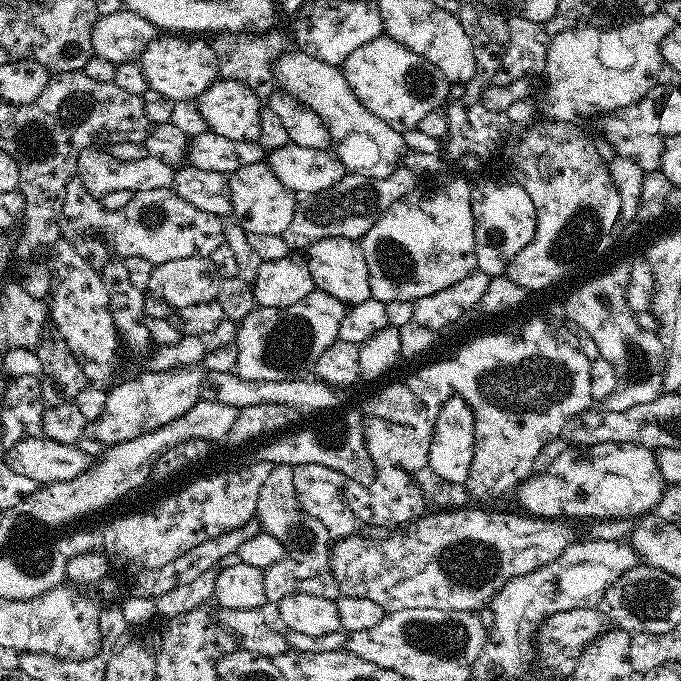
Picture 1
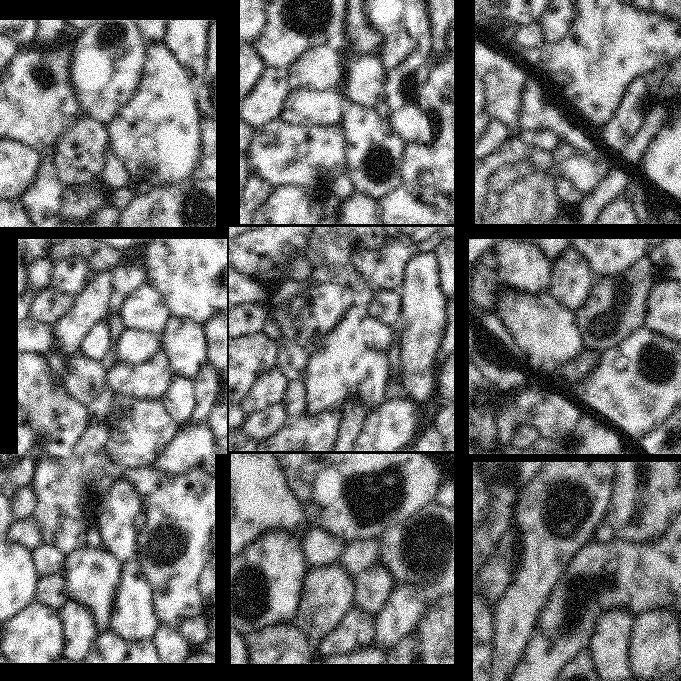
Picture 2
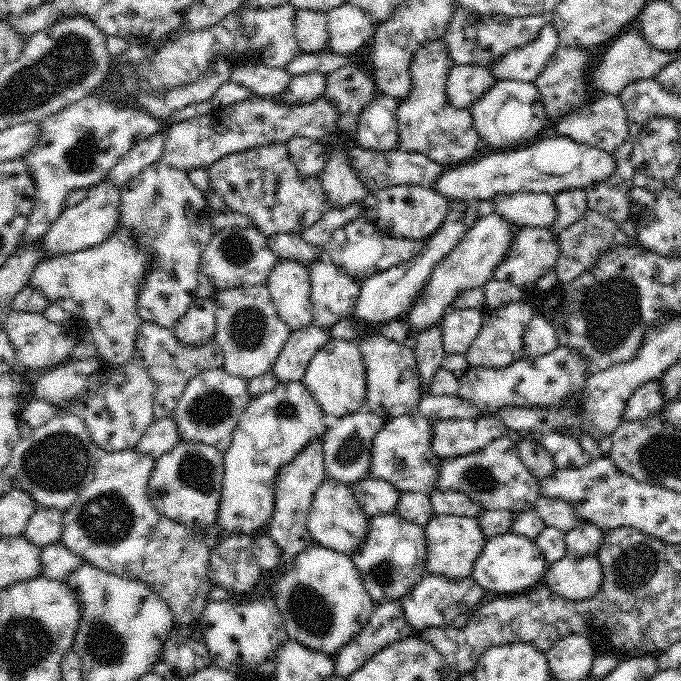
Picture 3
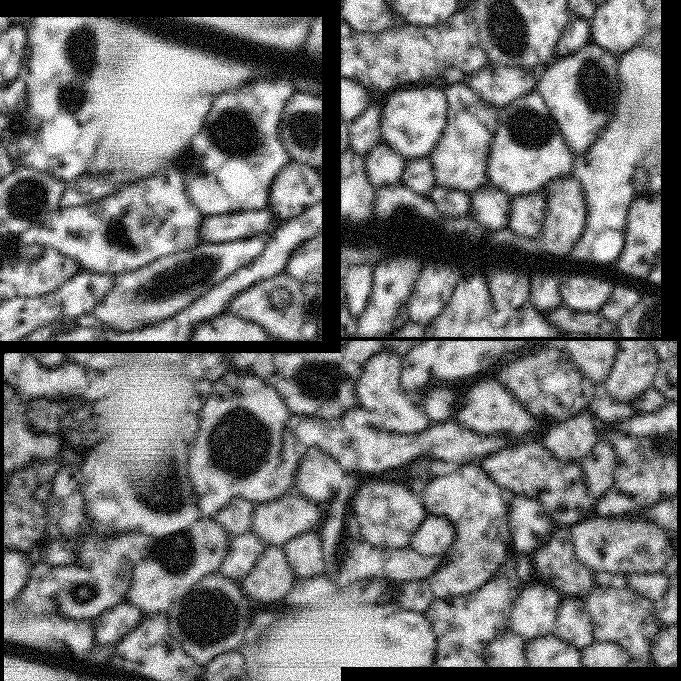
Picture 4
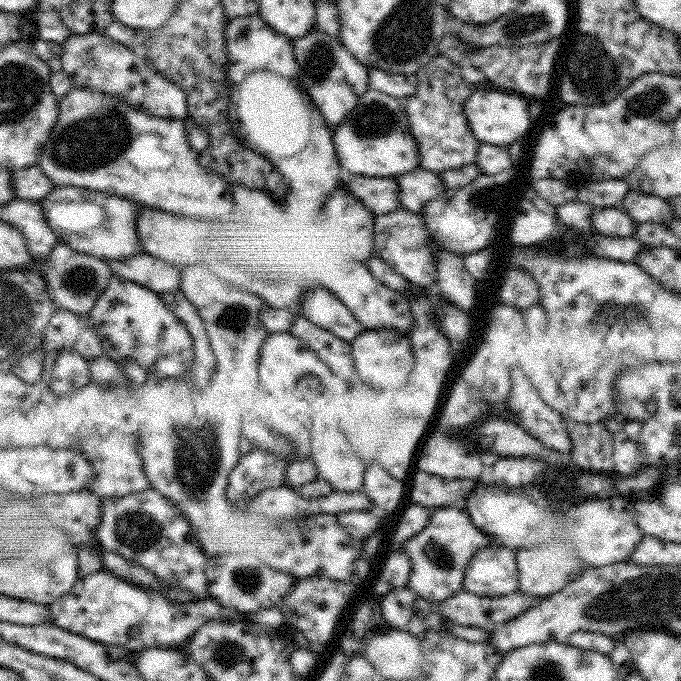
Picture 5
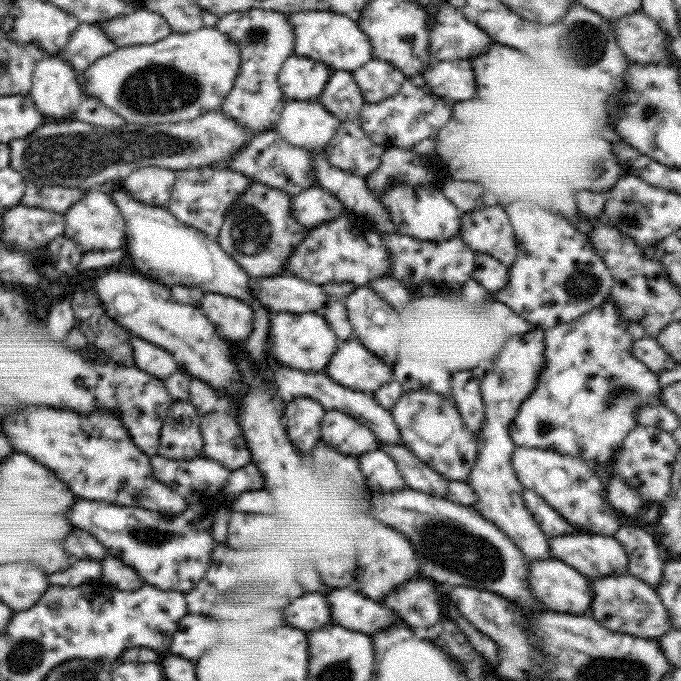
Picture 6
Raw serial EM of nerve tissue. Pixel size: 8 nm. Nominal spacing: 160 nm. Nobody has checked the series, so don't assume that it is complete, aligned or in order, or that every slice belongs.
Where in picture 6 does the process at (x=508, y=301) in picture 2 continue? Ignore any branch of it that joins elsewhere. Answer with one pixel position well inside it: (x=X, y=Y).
(x=385, y=560)

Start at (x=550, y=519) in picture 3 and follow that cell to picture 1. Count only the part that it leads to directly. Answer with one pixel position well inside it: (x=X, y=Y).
(x=44, y=140)

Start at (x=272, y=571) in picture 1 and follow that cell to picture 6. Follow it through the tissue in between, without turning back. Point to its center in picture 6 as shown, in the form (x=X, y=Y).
(x=343, y=97)

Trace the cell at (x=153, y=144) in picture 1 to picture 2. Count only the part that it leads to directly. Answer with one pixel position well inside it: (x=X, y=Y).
(x=92, y=576)

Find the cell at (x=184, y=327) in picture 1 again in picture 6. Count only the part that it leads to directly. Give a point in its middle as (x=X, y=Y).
(x=223, y=441)

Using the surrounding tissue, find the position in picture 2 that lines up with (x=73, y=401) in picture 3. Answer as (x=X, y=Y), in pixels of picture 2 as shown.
(x=494, y=87)

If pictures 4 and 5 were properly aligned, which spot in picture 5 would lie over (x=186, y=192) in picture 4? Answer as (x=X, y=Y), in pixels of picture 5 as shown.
(x=83, y=579)

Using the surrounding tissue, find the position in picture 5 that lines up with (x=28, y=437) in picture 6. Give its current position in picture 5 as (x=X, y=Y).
(x=664, y=320)

